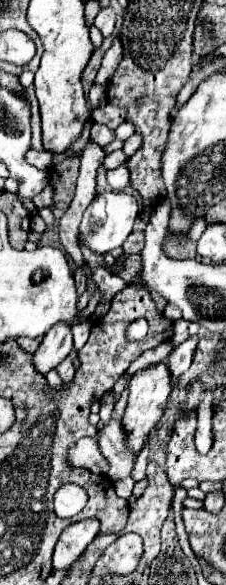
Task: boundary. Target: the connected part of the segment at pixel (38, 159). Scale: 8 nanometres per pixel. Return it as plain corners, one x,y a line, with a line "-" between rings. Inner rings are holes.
29,150
27,152
27,160
29,164
37,166
37,168
43,168
43,170
49,170
51,168
51,160
53,160
53,154
51,152
37,152
37,150

